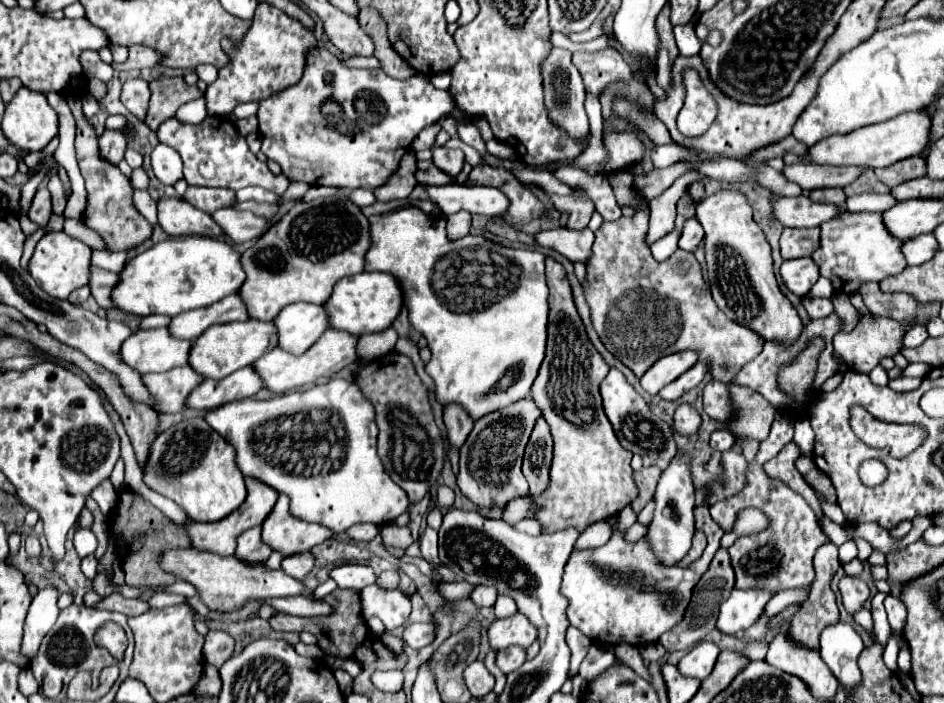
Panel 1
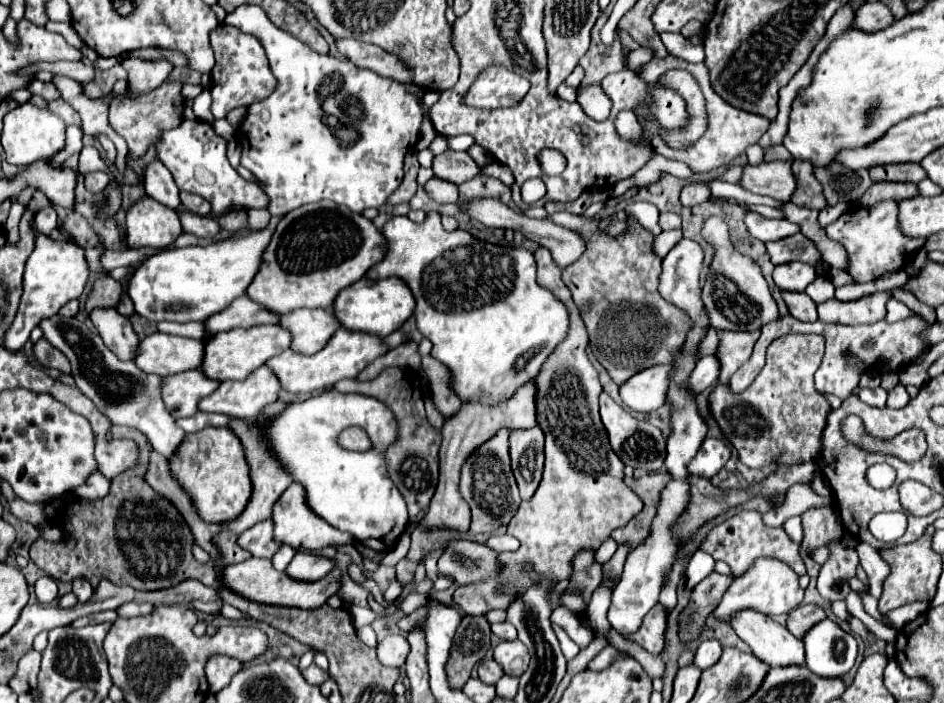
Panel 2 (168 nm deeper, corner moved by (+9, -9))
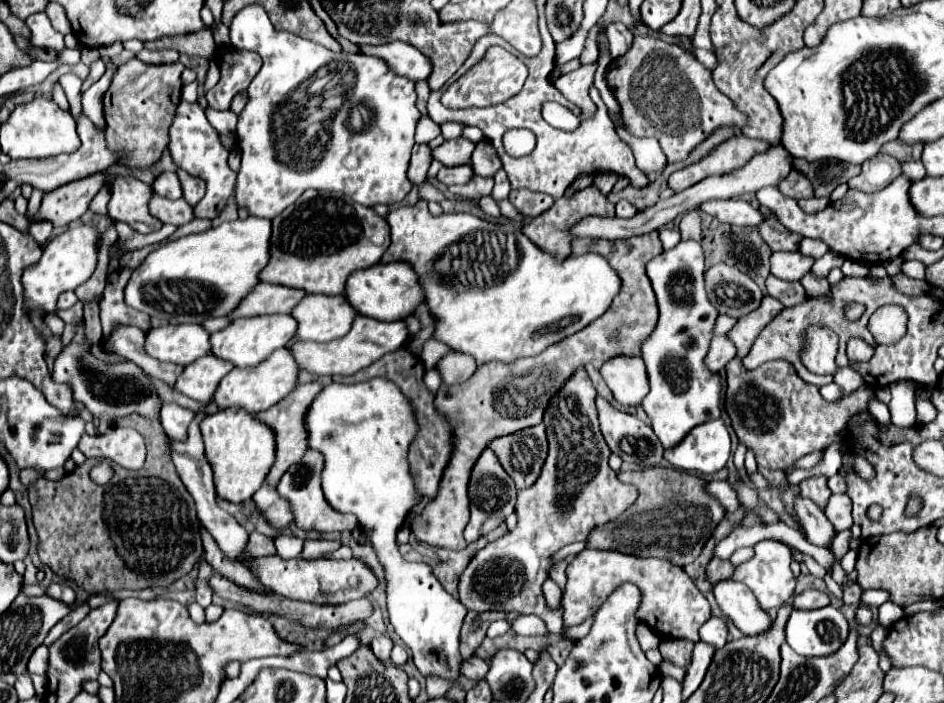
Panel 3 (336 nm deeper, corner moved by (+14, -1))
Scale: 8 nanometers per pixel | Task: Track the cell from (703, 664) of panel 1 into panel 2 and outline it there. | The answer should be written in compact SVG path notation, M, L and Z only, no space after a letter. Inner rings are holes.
M707 639L699 645L697 653L695 653L695 659L693 659L693 665L699 667L699 669L707 669L707 667L713 667L721 657L721 645L719 641L715 639Z

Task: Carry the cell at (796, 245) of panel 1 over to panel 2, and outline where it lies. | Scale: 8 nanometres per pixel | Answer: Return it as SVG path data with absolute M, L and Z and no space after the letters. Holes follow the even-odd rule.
M803 233L767 243L767 251L769 251L769 257L771 257L773 265L801 261L801 263L807 263L807 265L815 267L821 259L815 243L811 239L807 239Z

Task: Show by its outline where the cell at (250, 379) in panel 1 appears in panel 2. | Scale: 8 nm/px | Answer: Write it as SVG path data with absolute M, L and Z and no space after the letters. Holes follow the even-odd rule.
M263 365L243 381L223 381L215 393L199 401L199 411L251 419L277 399L279 389L277 377Z

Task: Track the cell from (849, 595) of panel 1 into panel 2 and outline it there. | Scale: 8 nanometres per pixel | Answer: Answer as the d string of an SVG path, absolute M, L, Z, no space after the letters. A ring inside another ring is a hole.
M841 541L827 545L831 551L831 559L821 567L817 589L823 599L829 603L845 599L851 593L849 577L855 575L855 567L859 563L857 551L841 547Z

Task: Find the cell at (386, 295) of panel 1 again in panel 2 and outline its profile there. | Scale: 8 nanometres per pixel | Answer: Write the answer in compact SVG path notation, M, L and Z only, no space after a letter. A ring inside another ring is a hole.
M363 277L361 281L345 287L333 301L333 313L335 317L339 317L341 327L359 329L363 333L379 333L381 337L387 337L393 331L397 331L413 315L413 309L415 309L415 299L411 295L411 289L405 285L403 279L397 277L379 281Z

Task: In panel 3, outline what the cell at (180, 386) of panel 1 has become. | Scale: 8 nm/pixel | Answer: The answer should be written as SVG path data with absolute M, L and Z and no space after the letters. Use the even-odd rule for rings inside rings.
M206 355L198 361L194 361L192 365L184 367L182 375L176 381L176 391L180 391L182 395L194 399L194 401L212 401L214 391L220 383L220 379L230 373L234 369L234 365L230 365L230 361L222 361L220 357L214 355Z

